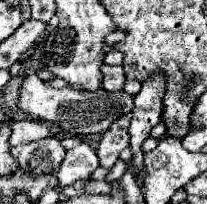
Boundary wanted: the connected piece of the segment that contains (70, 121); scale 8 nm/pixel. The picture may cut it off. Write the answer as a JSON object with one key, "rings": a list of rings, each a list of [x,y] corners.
{"rings":[[[28,74],[22,80],[20,86],[20,96],[16,100],[16,108],[36,120],[44,122],[50,128],[58,128],[66,134],[96,134],[96,132],[106,132],[112,124],[114,118],[128,114],[134,108],[132,96],[126,92],[78,92],[74,88],[50,88],[42,84],[42,80],[36,74]]]}

